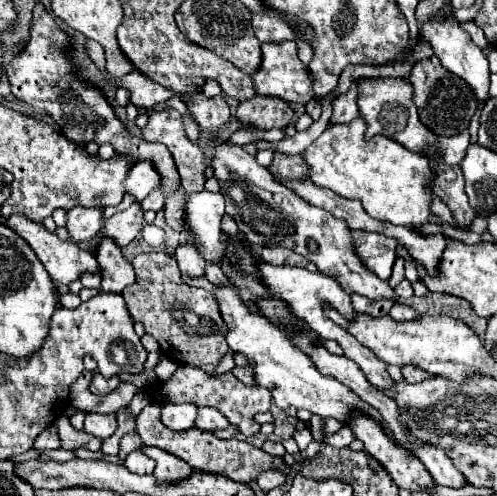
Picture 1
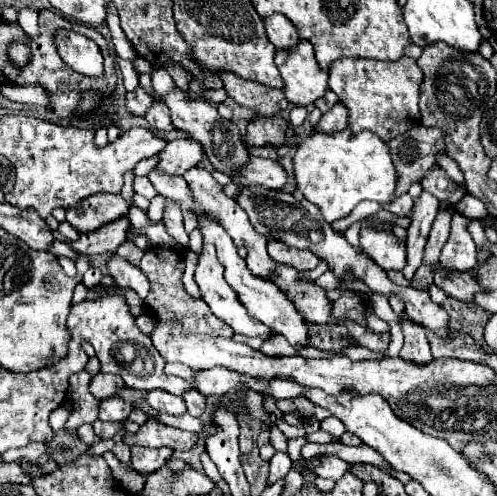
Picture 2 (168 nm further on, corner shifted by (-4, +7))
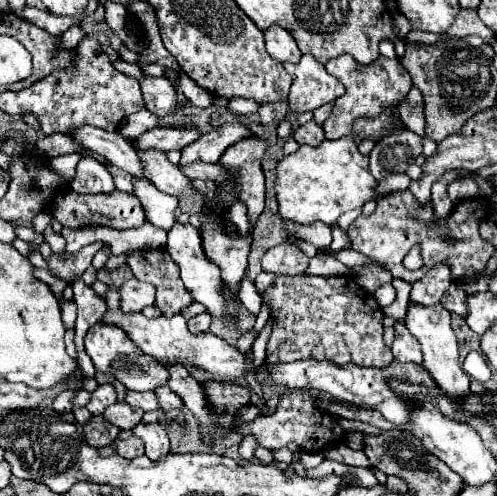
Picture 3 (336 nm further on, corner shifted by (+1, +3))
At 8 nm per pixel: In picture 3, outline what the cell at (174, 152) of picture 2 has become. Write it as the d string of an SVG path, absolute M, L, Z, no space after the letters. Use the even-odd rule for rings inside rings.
M227 123L221 129L215 129L203 137L199 137L197 141L193 141L191 145L181 149L181 161L179 165L191 165L195 161L207 161L207 163L215 163L219 161L219 157L223 155L223 151L237 143L243 137L249 137L251 131L241 125L241 123Z

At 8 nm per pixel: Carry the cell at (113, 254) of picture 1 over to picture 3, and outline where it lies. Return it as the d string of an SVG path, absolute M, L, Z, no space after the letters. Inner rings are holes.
M129 279L119 289L121 295L121 311L123 313L137 313L147 305L155 303L155 289L149 283Z

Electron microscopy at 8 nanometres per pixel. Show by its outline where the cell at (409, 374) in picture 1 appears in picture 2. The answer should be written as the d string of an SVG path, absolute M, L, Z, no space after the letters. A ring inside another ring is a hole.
M406 321L406 325L402 325L402 333L404 333L404 347L400 349L400 357L416 365L430 363L432 353L424 329L416 327L412 321Z

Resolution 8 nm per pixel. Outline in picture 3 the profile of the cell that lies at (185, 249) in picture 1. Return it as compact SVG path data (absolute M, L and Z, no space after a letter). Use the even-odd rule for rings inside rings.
M135 179L133 183L135 183L135 195L139 197L139 201L143 205L147 221L163 231L169 231L177 223L177 219L175 219L175 211L179 205L177 197L169 197L169 195L161 193L149 181Z

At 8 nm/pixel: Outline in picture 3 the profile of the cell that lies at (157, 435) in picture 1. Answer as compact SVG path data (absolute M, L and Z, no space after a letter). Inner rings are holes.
M135 435L129 437L129 439L125 439L125 441L117 441L115 445L117 445L117 453L121 457L127 457L127 459L143 455L143 447L145 447L145 443L141 443L139 437L135 437Z

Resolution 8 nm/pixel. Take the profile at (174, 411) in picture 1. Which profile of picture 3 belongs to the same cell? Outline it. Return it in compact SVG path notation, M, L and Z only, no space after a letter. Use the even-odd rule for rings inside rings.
M127 391L127 399L125 399L125 401L127 401L129 405L133 405L133 407L143 409L143 411L157 411L157 409L161 409L155 393L137 393L137 391Z

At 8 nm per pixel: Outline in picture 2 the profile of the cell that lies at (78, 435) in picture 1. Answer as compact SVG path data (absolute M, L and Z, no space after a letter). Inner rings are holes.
M94 421L94 433L100 439L112 439L118 431L122 431L120 423L102 423L102 421Z

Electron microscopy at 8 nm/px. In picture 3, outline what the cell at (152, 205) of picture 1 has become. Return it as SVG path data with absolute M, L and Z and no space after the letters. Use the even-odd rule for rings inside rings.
M109 167L109 173L113 175L113 179L115 179L115 187L119 189L119 191L123 191L123 193L133 193L133 177L129 177L129 173L125 173L125 171L121 171L121 169L117 169L117 167Z

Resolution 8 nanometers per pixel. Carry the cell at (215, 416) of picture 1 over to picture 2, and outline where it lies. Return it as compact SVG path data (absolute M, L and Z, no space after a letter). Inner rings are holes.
M188 389L188 391L182 395L182 399L186 401L186 409L188 409L188 413L190 413L190 415L200 417L200 415L204 413L204 409L206 409L206 397L204 397L204 395L200 395L198 391Z

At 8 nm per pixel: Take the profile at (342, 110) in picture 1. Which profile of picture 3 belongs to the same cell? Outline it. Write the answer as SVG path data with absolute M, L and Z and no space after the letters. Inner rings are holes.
M309 121L307 125L303 125L303 127L299 127L297 129L297 133L293 133L293 139L297 139L297 143L299 145L311 145L311 147L317 147L323 139L325 139L325 131L323 131L323 127L319 125L319 123L315 123L315 121Z

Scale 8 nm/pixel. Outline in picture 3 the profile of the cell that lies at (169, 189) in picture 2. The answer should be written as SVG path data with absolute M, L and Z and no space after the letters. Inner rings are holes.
M83 125L81 129L73 131L71 137L75 141L79 141L85 149L91 149L93 153L103 155L111 165L127 171L135 179L147 179L145 167L143 167L137 151L117 131L105 131L99 127Z

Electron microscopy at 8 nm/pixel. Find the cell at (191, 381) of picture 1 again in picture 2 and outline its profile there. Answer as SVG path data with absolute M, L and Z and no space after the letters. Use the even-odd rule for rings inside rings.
M248 389L246 397L244 397L244 405L248 407L248 411L250 411L250 415L252 415L254 419L262 419L262 421L268 419L268 415L266 415L266 411L264 411L264 407L262 407L262 395L260 395L260 393Z

